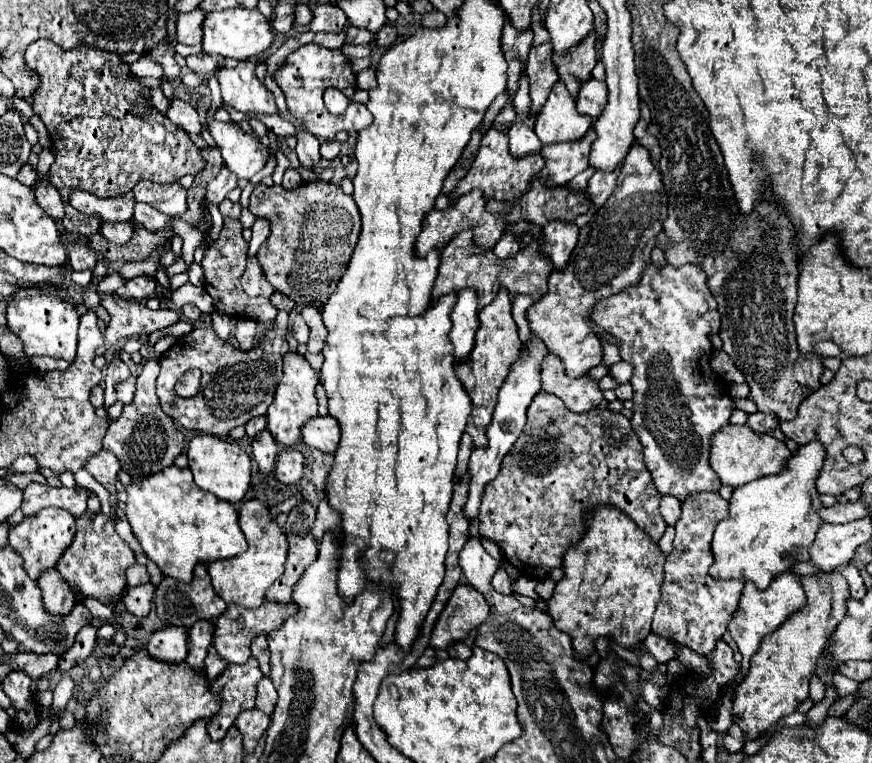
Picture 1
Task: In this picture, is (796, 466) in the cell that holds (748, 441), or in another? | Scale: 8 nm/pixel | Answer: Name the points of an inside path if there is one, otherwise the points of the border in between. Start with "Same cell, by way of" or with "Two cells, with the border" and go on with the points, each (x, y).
Two cells, with the border (734, 489), (764, 476), (778, 475), (786, 469), (786, 462), (793, 455)

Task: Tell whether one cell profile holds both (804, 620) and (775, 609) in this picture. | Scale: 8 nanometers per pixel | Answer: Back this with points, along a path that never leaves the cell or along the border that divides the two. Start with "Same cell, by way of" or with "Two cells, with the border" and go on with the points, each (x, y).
Two cells, with the border (760, 646), (764, 636), (775, 632), (776, 628), (785, 623), (788, 616), (795, 615), (804, 606), (807, 606), (806, 595), (804, 594), (799, 576)

